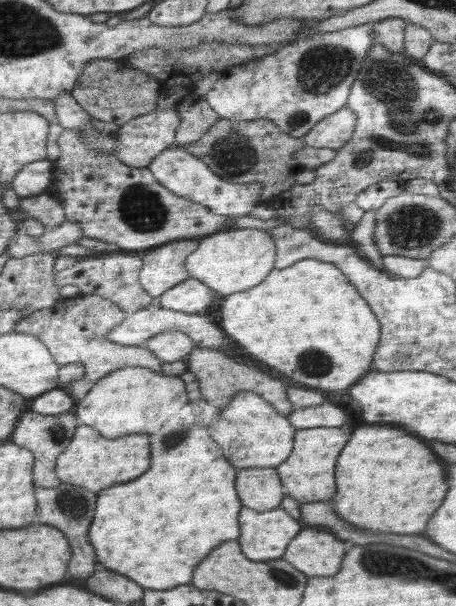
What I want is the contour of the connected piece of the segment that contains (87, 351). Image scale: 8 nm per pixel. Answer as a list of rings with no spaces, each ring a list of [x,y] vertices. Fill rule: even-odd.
[[[78,295],[67,299],[62,298],[57,307],[47,308],[41,312],[35,311],[33,315],[29,315],[28,319],[21,319],[17,325],[17,332],[32,334],[39,338],[60,367],[69,363],[84,364],[86,371],[83,379],[71,382],[64,387],[75,402],[78,402],[87,396],[90,389],[103,380],[103,377],[121,369],[143,367],[153,372],[163,373],[163,363],[142,345],[120,345],[106,338],[106,334],[125,320],[126,316],[126,312],[107,298]]]

